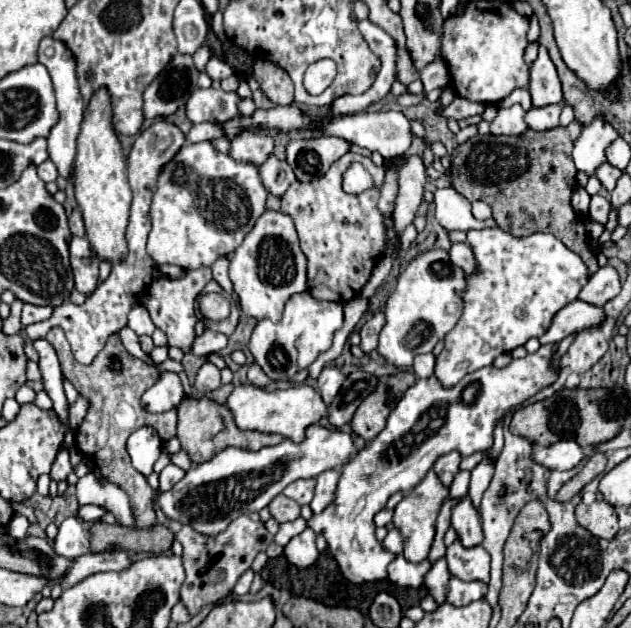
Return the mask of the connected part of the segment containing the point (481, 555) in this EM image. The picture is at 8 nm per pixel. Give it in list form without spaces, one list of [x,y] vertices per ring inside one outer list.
[[[456,539],[448,551],[448,571],[450,575],[462,581],[484,581],[490,579],[490,555],[482,545],[464,547],[460,539]]]

